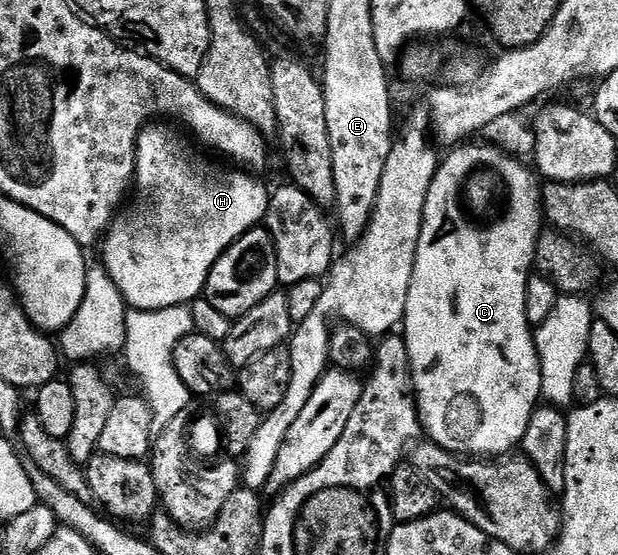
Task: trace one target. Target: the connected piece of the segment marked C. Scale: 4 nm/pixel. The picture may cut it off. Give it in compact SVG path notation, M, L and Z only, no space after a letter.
M474 143L459 144L447 152L450 153L447 157L441 158L438 173L432 179L432 187L428 187L420 243L416 247L416 263L412 271L412 283L408 287L404 336L408 347L410 371L414 375L418 417L422 421L425 436L447 449L449 453L465 455L471 459L498 459L521 446L524 431L528 431L528 419L532 419L534 410L542 401L542 368L538 362L538 348L534 346L531 314L527 310L526 285L536 265L538 239L544 232L544 214L539 182L534 182L535 174L530 174L522 166L525 164L519 158L511 157L509 153L489 143L470 144Z

